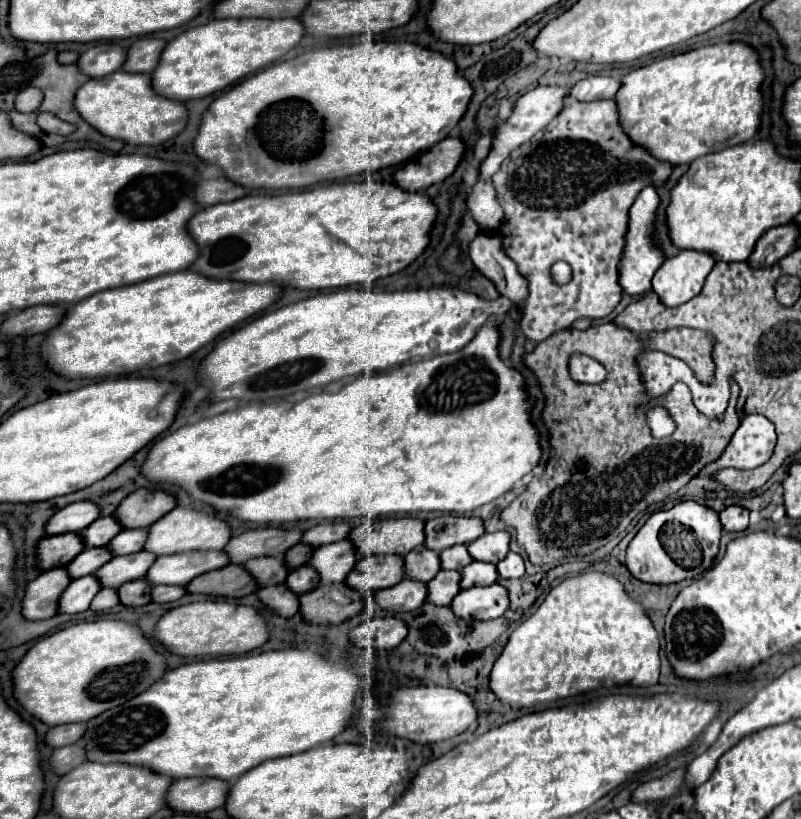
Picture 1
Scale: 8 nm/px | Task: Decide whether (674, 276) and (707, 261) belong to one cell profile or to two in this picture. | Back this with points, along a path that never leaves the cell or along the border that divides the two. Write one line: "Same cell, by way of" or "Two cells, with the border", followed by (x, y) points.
Same cell, by way of (691, 256)

